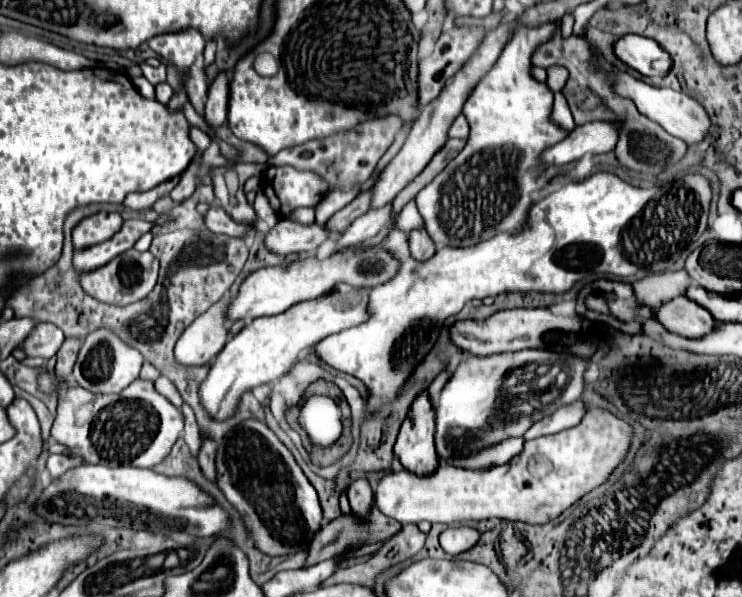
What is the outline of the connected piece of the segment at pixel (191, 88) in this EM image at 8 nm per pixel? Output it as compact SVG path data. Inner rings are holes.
M192 65L190 73L188 73L188 81L186 81L186 91L188 91L190 103L194 105L194 109L198 113L202 113L204 111L204 97L208 93L208 83L206 83L204 69L198 69L196 65Z

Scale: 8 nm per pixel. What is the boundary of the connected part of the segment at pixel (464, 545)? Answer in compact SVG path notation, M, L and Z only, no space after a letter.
M450 527L440 535L440 545L448 555L456 557L468 551L470 547L474 547L478 539L480 539L480 533L474 531L472 527L456 527L456 529Z

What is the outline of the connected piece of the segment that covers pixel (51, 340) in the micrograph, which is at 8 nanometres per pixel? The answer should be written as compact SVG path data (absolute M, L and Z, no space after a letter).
M38 323L36 329L32 329L32 335L28 335L22 341L22 349L26 357L42 357L50 359L58 353L60 345L64 341L64 333L52 325L52 323Z

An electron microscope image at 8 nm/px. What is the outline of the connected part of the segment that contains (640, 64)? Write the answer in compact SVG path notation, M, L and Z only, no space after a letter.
M624 35L614 41L614 55L646 77L664 77L670 67L670 55L652 39L642 35Z

